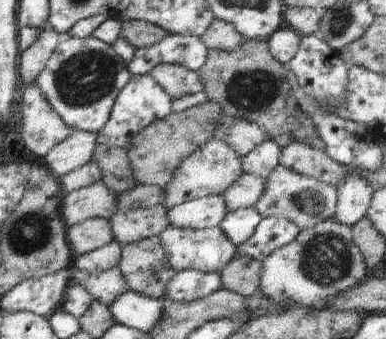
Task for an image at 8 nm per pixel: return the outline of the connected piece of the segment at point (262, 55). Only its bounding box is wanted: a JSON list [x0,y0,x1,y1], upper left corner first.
[197,40,325,152]

